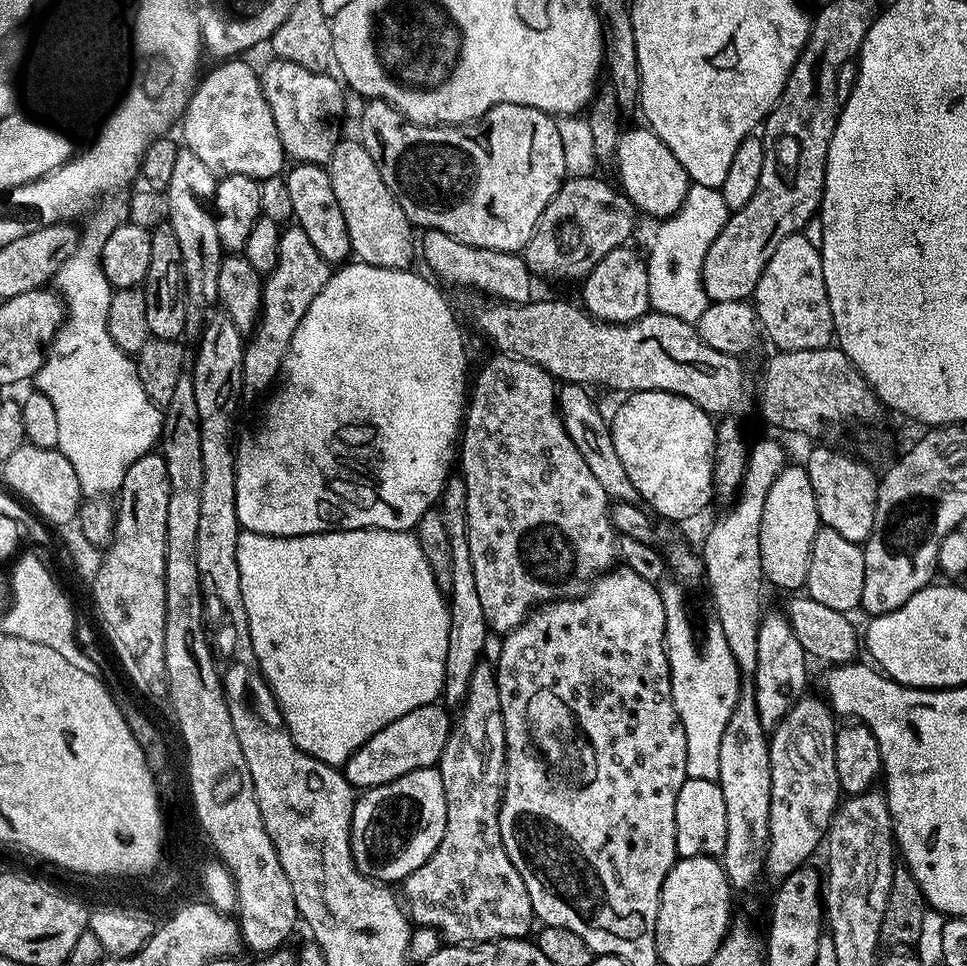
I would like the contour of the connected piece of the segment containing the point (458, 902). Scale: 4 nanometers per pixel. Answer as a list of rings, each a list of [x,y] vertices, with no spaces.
[[[481,662],[474,666],[458,714],[460,717],[457,720],[455,717],[451,725],[438,765],[442,786],[446,790],[446,834],[442,834],[438,850],[430,854],[428,861],[404,879],[402,900],[413,925],[436,928],[452,946],[524,938],[529,935],[528,927],[534,924],[534,913],[526,882],[522,882],[522,874],[514,870],[514,862],[510,862],[510,854],[506,854],[506,846],[502,846],[502,834],[498,826],[504,786],[504,719],[496,673],[491,663]]]

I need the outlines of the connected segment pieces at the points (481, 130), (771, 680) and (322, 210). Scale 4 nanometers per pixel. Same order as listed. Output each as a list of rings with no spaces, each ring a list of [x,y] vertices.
[[[368,100],[366,110],[358,122],[358,139],[360,143],[370,150],[370,158],[378,166],[378,174],[382,174],[382,182],[393,194],[396,195],[398,206],[406,214],[406,218],[417,229],[442,230],[450,234],[458,242],[466,242],[470,246],[478,246],[486,250],[498,250],[499,252],[519,253],[530,242],[532,232],[540,222],[540,216],[548,211],[548,203],[556,197],[560,191],[560,185],[566,179],[564,163],[562,162],[562,141],[558,138],[558,126],[556,120],[547,112],[539,112],[536,108],[522,106],[521,104],[496,104],[486,114],[482,114],[476,120],[469,120],[467,124],[414,124],[405,120],[402,113],[394,106],[390,106],[384,100]]]
[[[765,611],[760,617],[758,630],[758,666],[754,683],[756,686],[756,709],[760,726],[771,730],[784,719],[793,704],[805,695],[808,684],[809,657],[802,650],[802,642],[794,638],[794,630],[783,611]]]
[[[293,163],[287,169],[284,181],[290,189],[290,202],[294,205],[292,214],[295,223],[302,230],[306,230],[306,235],[310,237],[310,243],[318,249],[318,254],[322,254],[322,258],[326,258],[328,264],[333,266],[343,265],[352,256],[350,230],[346,230],[346,218],[342,218],[342,206],[338,206],[338,197],[334,195],[334,186],[330,186],[330,174],[327,167],[322,164]]]

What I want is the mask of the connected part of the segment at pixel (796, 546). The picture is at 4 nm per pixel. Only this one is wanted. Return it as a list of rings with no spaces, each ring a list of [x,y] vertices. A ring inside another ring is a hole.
[[[789,463],[774,480],[774,486],[770,486],[770,494],[766,494],[766,506],[762,506],[762,530],[760,531],[760,553],[762,554],[762,570],[765,581],[776,588],[792,588],[788,590],[800,590],[808,583],[808,571],[810,570],[810,550],[814,546],[814,538],[821,530],[820,515],[818,514],[818,502],[814,502],[814,486],[810,486],[810,474],[807,467]]]

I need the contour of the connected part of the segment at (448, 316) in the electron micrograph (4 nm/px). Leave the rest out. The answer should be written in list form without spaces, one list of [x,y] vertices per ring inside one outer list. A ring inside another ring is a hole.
[[[348,262],[333,271],[326,286],[322,286],[318,298],[310,302],[310,310],[306,310],[302,322],[298,322],[298,330],[294,330],[290,350],[284,359],[282,379],[271,393],[272,401],[264,412],[264,421],[257,426],[256,432],[250,433],[244,441],[239,441],[236,450],[236,509],[243,531],[267,536],[309,536],[319,532],[345,532],[355,528],[407,532],[415,529],[422,514],[437,507],[444,486],[454,472],[466,401],[470,395],[468,348],[464,345],[464,332],[460,329],[447,298],[435,288],[437,285],[431,279],[423,280],[418,273],[412,271],[382,268],[379,264]]]

